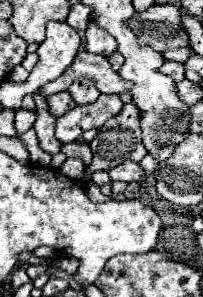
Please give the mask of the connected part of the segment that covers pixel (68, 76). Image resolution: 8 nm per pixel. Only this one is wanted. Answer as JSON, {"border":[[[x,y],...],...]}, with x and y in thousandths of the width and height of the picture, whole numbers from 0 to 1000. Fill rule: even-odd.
{"border":[[[399,172],[369,205],[340,219],[340,232],[281,259],[271,273],[241,273],[232,286],[202,293],[202,320],[212,327],[241,327],[261,313],[300,313],[300,306],[330,306],[340,286],[369,273],[369,266],[458,266],[478,300],[498,313],[606,313],[626,306],[645,286],[635,273],[606,273],[537,219],[527,192],[498,192],[498,185],[458,185],[438,172]]]}

